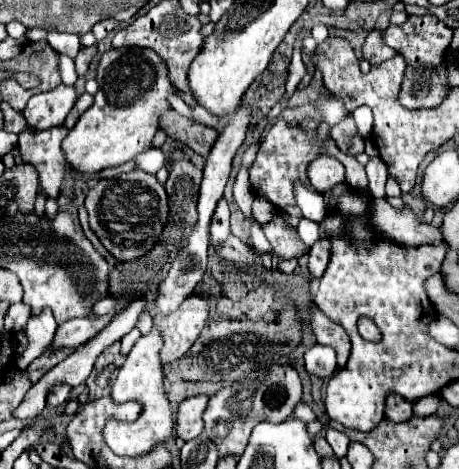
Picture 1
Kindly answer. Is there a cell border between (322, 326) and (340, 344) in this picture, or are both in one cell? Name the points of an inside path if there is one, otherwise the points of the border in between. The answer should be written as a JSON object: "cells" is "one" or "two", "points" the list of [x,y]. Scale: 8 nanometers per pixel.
{"cells":"one","points":[[327,339]]}

